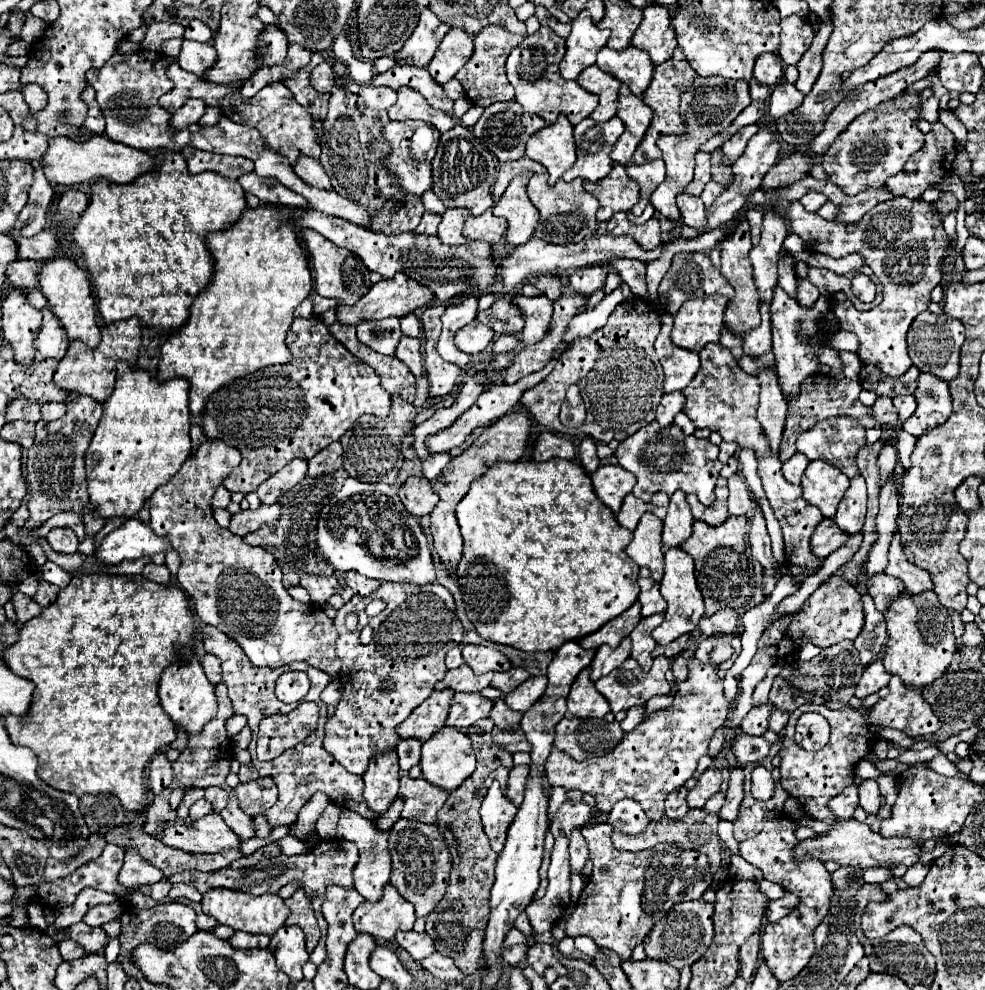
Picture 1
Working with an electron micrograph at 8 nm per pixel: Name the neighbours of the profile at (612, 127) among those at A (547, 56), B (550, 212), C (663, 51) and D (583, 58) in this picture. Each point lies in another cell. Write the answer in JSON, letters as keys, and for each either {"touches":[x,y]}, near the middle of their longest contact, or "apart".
{"A":{"touches":[581,120]},"B":{"touches":[572,179]},"C":"apart","D":"apart"}

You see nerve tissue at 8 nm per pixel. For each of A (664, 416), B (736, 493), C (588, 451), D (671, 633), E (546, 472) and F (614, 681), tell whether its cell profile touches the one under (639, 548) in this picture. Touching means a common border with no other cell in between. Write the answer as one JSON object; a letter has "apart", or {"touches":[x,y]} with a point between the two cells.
{"A":"apart","B":"apart","C":"apart","D":{"touches":[663,567]},"E":{"touches":[628,555]},"F":"apart"}

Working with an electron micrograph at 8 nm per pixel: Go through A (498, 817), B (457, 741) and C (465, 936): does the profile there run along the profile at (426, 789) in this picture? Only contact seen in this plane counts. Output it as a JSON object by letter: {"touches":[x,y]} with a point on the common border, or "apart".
{"A":"apart","B":{"touches":[435,784]},"C":{"touches":[441,807]}}

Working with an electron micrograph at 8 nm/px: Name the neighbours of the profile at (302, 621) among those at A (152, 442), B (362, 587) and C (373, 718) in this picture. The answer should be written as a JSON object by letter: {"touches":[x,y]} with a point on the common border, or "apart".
{"A":{"touches":[172,477]},"B":"apart","C":{"touches":[334,647]}}

